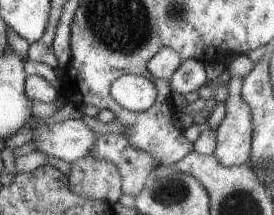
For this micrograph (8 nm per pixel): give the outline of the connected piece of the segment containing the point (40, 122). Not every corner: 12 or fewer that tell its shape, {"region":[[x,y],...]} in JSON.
{"region":[[30,117],[31,143],[45,156],[73,162],[96,135],[81,119]]}

